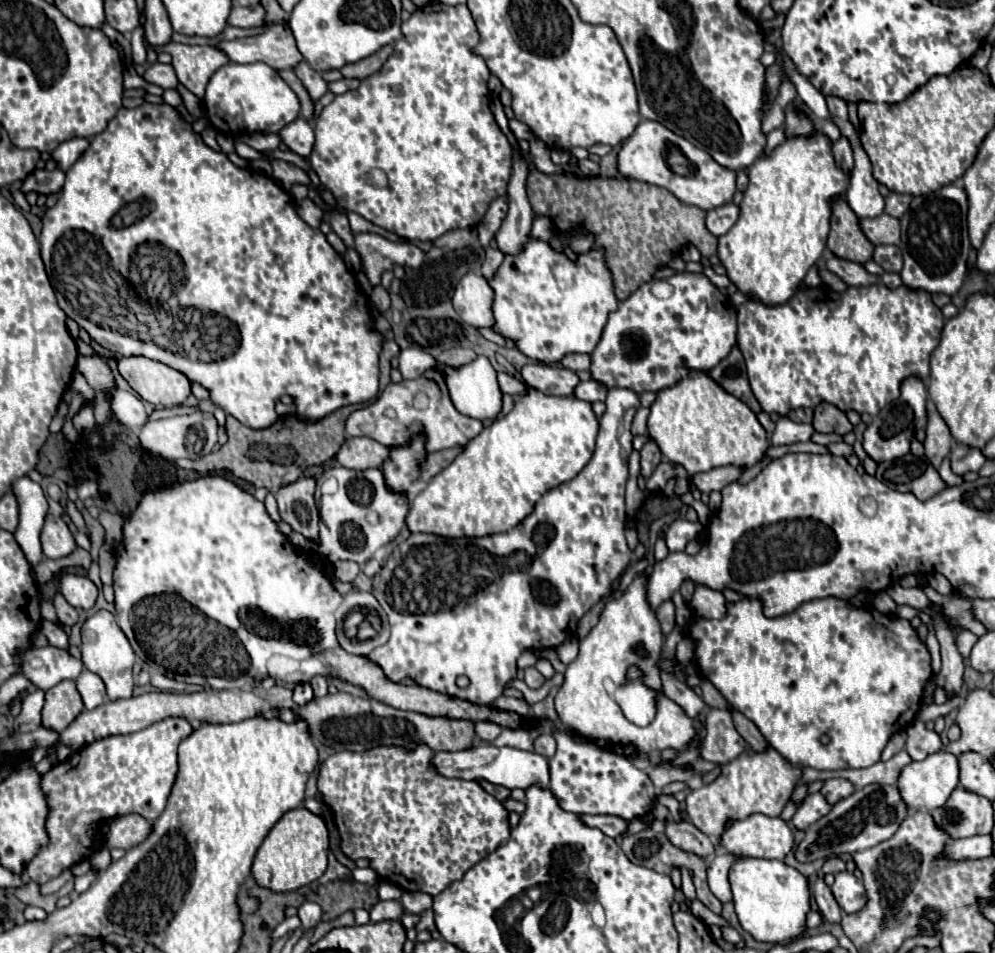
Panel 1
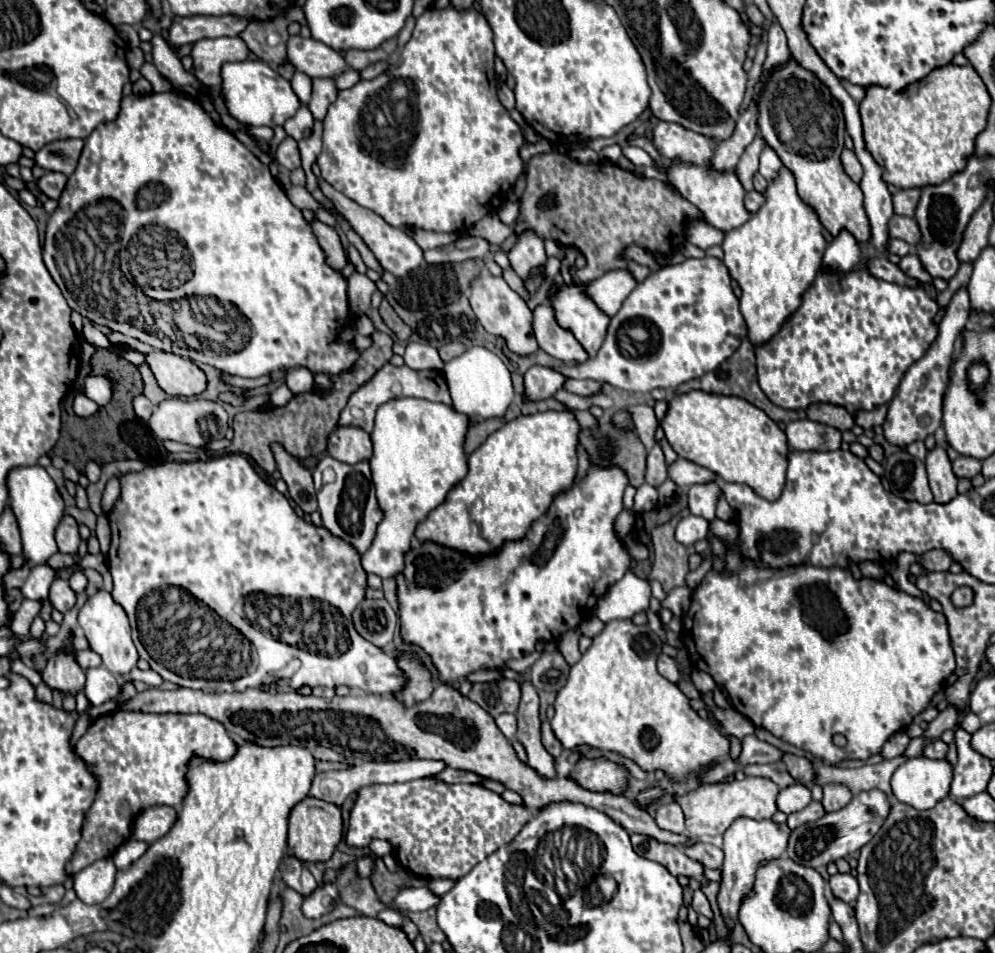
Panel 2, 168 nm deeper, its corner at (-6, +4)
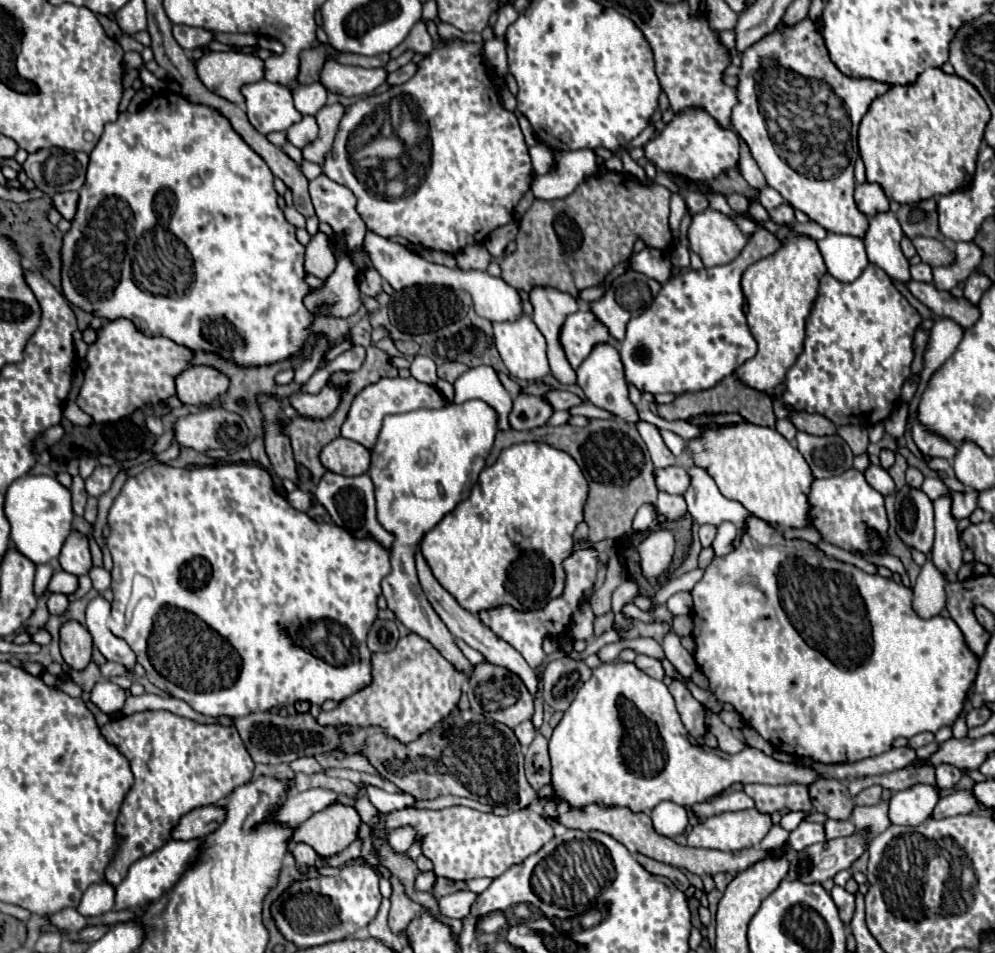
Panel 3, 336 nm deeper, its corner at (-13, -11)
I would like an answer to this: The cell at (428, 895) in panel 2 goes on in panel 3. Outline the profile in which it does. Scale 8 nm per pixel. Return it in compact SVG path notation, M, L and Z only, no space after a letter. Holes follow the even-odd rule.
M456 891L452 895L440 897L438 899L438 907L440 907L440 915L450 917L450 919L462 919L468 915L470 905L474 903L476 895L470 891Z

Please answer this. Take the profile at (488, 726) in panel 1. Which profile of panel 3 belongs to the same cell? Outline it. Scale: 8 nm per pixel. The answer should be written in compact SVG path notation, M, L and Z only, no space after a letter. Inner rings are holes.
M524 721L524 723L520 723L520 725L514 729L514 733L516 733L516 737L518 737L522 749L526 749L526 747L532 743L534 735L536 735L532 721Z

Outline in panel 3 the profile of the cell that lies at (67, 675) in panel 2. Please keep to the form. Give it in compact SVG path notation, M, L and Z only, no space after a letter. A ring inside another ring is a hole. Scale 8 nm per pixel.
M68 621L60 629L60 637L64 663L74 671L84 671L92 661L92 637L88 629L76 621Z

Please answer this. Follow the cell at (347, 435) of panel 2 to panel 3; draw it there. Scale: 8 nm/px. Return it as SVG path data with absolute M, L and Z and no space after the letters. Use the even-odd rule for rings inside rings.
M338 437L332 443L328 443L320 453L322 465L338 475L364 475L370 467L370 451L350 439Z

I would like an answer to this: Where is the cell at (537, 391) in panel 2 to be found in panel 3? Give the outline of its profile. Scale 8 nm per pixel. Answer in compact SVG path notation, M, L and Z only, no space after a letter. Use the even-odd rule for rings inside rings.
M520 393L514 399L514 407L510 413L510 425L512 425L512 429L518 429L518 431L534 429L534 427L546 425L552 413L554 413L554 409L546 399Z

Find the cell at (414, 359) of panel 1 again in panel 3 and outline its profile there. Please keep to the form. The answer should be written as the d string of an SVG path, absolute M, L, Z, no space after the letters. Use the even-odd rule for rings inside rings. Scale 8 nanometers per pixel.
M416 355L412 365L410 365L410 373L414 379L428 383L428 385L436 385L438 383L438 375L436 375L436 363L430 357L424 355Z

